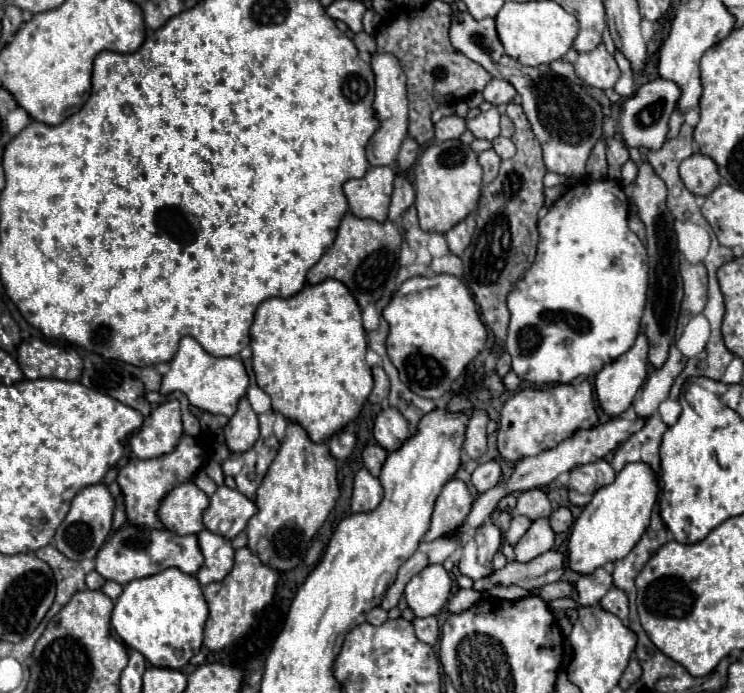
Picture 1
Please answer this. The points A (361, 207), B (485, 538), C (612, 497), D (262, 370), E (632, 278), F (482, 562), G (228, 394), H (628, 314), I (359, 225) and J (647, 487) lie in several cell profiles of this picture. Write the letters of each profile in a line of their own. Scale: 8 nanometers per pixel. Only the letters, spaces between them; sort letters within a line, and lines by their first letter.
A
B F
C J
D
E H
G
I

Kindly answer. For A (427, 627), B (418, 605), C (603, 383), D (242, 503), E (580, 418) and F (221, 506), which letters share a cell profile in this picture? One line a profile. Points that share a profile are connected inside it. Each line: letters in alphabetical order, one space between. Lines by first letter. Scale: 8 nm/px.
A
B
C
D F
E

